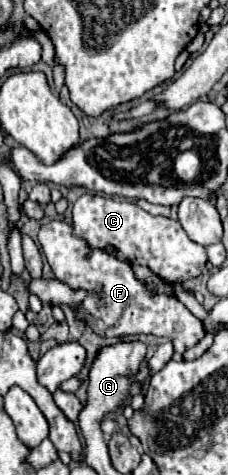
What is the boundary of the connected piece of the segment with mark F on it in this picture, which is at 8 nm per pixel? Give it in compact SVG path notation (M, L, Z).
M46 222L38 232L38 242L58 280L66 282L72 288L88 290L88 296L80 304L78 314L86 324L92 326L96 334L114 338L134 334L166 336L174 342L174 350L180 354L184 354L204 338L204 324L178 298L158 296L150 292L144 282L138 282L134 278L130 264L116 260L108 252L94 250L90 254L86 242L74 238L70 224Z

